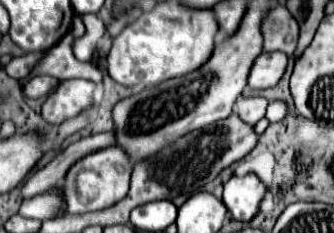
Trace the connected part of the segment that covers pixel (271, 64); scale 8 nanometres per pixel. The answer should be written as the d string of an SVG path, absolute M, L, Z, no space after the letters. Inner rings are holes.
M263 52L255 58L253 68L249 72L249 82L247 84L253 90L271 88L281 80L287 64L289 64L287 54L283 54L283 52Z

